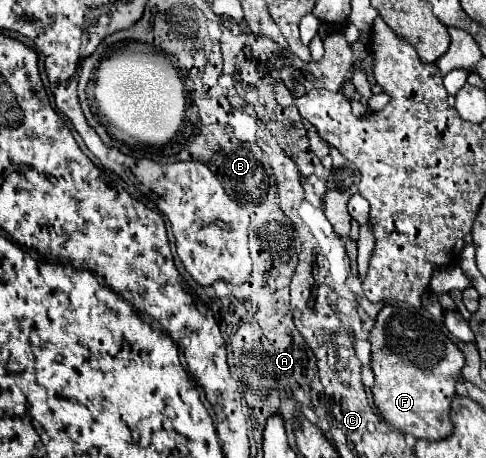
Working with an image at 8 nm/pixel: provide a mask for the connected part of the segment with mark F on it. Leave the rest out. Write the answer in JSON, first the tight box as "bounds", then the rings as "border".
{"bounds":[369,305,465,441],"border":[[[385,305],[375,319],[375,325],[369,335],[371,351],[371,369],[375,373],[373,385],[373,401],[379,409],[381,417],[397,427],[401,433],[411,433],[417,439],[441,441],[453,433],[453,425],[449,421],[449,405],[455,397],[455,385],[461,377],[461,369],[465,365],[465,355],[459,347],[443,333],[443,329],[423,317],[421,313],[397,305]]]}

